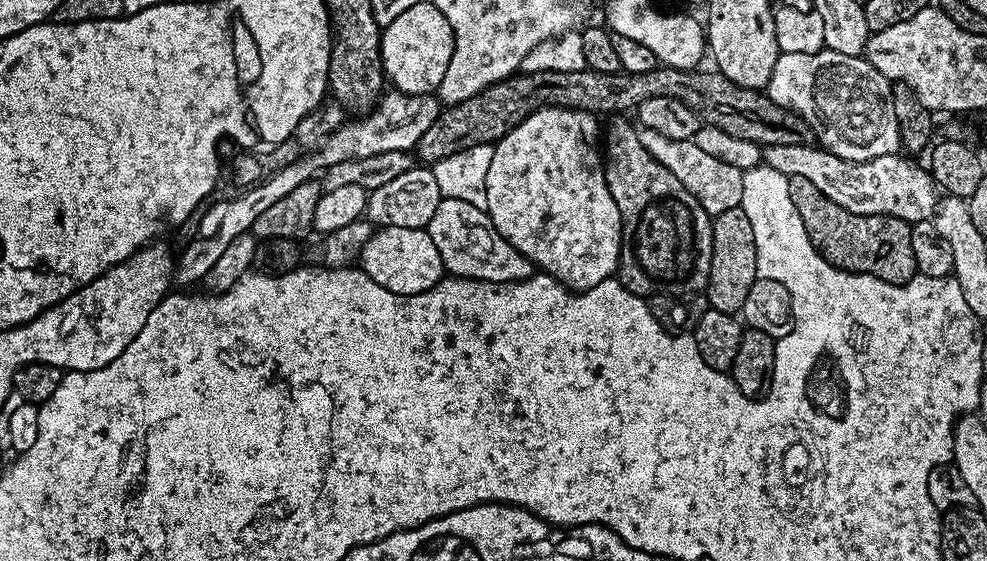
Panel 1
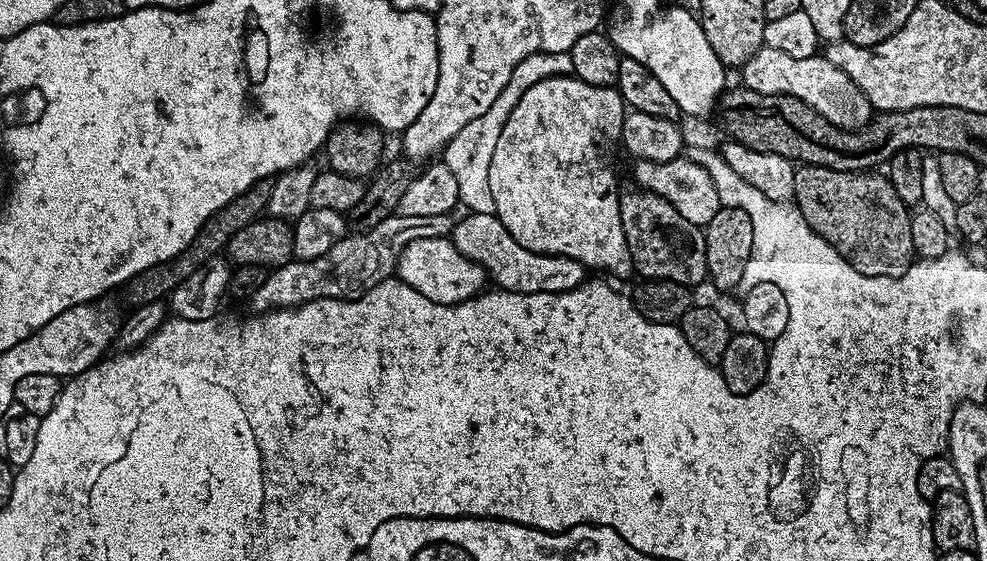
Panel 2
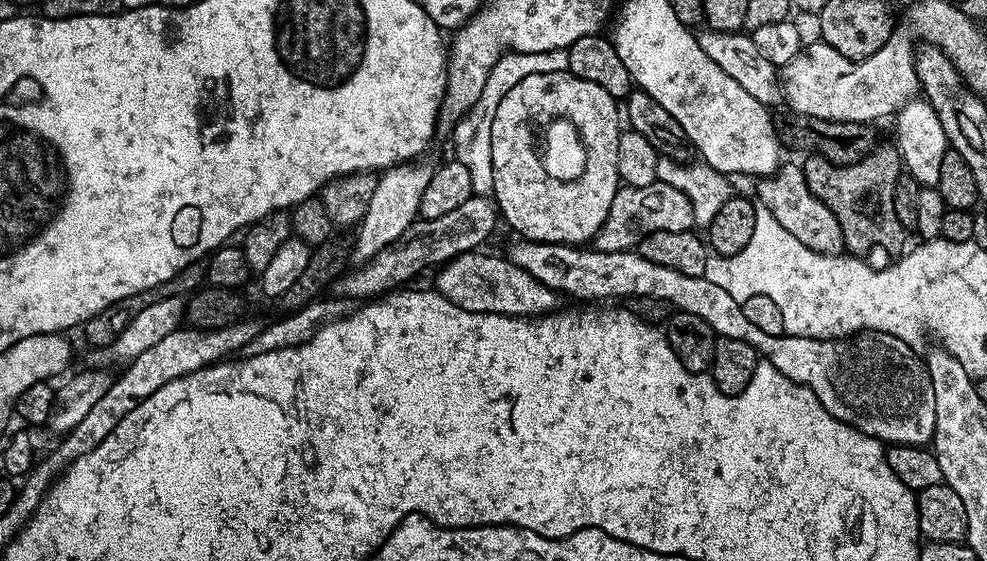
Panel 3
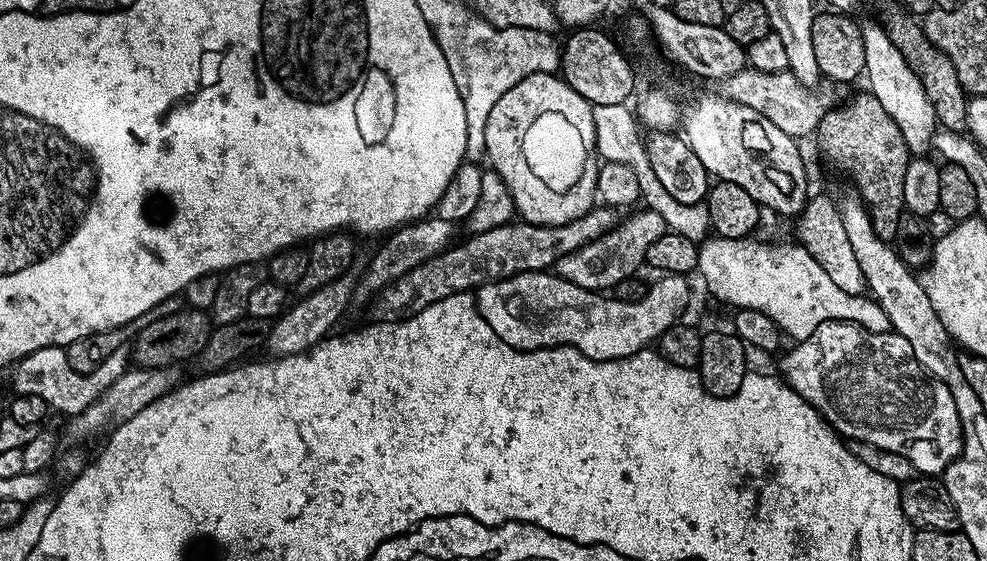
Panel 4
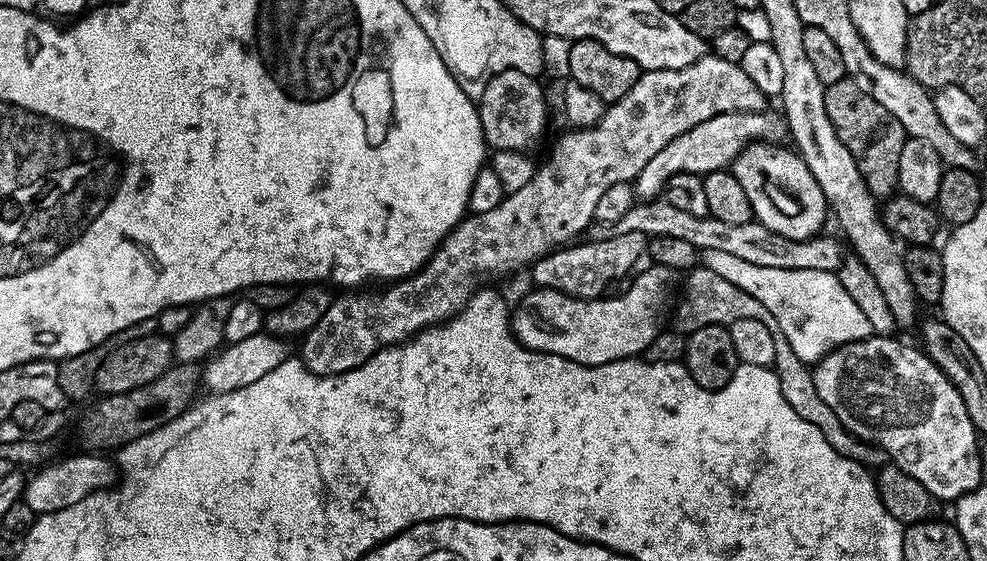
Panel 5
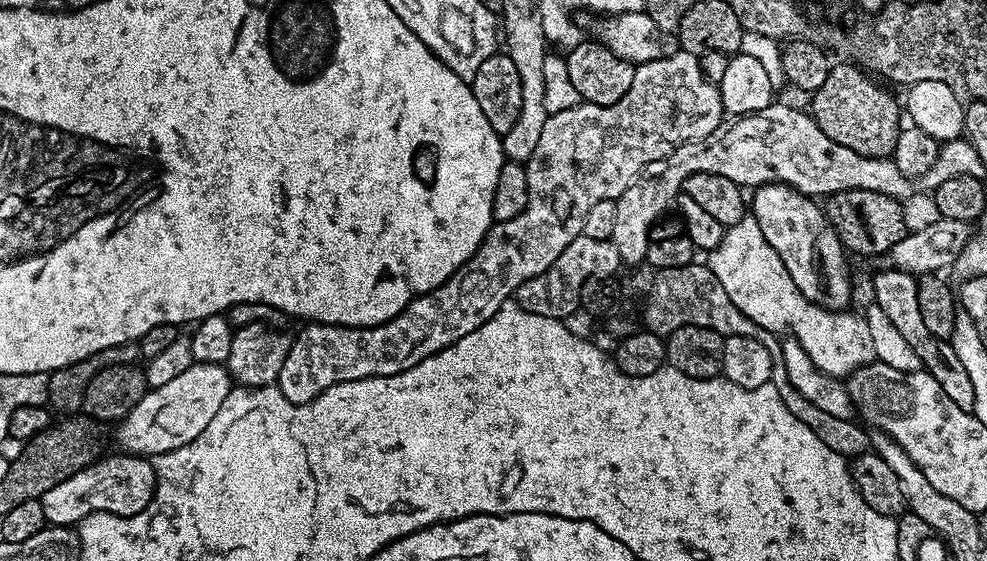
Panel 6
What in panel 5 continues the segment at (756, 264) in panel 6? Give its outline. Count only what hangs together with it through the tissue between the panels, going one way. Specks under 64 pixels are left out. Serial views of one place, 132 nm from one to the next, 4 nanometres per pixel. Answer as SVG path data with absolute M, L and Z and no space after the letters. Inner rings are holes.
M723 250L703 253L702 264L762 302L774 314L795 354L807 364L819 363L821 357L834 349L873 335L869 319L846 294L836 272L754 266L754 262L742 262L742 258L734 258L734 254L726 254Z

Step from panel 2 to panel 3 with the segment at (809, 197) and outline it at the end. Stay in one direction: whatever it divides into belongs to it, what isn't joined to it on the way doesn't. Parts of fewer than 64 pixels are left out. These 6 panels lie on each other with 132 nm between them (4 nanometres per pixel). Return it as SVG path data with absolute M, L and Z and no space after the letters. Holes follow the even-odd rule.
M881 143L872 149L869 156L862 157L857 164L831 164L825 156L809 155L808 161L803 161L802 167L805 174L806 186L810 194L816 199L823 200L824 204L838 220L842 228L842 238L845 239L844 247L849 253L864 254L881 248L884 252L899 253L904 244L906 231L894 212L894 188L902 173L900 152L895 143Z

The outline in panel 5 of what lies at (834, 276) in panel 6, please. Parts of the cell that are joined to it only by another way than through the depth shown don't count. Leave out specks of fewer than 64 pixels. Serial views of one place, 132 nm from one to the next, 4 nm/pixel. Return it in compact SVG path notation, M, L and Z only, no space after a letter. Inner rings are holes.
M776 142L749 144L730 165L730 171L738 182L742 182L746 198L750 198L755 223L774 230L774 234L782 234L782 238L808 240L812 236L819 236L824 219L830 216L822 186L818 186L814 174L810 174L801 156L791 147L780 147L784 146Z

